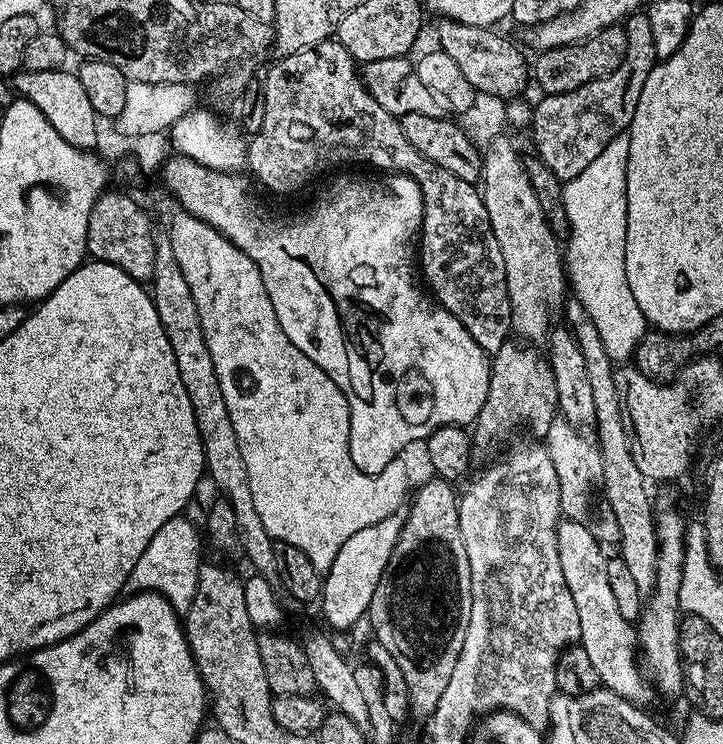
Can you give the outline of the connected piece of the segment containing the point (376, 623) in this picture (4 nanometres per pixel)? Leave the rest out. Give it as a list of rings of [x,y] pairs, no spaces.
[[[431,478],[411,497],[412,509],[407,509],[398,546],[390,554],[390,562],[384,567],[382,578],[374,590],[374,598],[366,613],[367,623],[372,623],[375,643],[386,646],[394,662],[406,674],[408,707],[411,715],[431,717],[438,706],[454,666],[462,654],[462,642],[466,642],[466,626],[470,626],[472,583],[470,582],[470,558],[466,558],[466,542],[460,525],[460,502],[449,481]]]

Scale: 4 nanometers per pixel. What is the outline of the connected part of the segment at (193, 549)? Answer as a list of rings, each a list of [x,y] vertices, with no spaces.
[[[185,515],[175,516],[151,538],[150,545],[146,546],[127,579],[125,591],[130,594],[158,592],[178,614],[186,614],[197,593],[200,565],[204,562],[202,546],[204,547],[201,531],[199,534]]]

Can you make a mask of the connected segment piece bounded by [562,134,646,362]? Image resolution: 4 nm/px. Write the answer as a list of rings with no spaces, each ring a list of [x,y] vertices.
[[[627,135],[615,136],[612,141],[578,174],[578,178],[567,181],[564,188],[564,216],[568,219],[568,244],[563,245],[562,255],[566,269],[566,280],[570,285],[571,295],[585,307],[590,321],[594,322],[599,337],[605,346],[606,354],[613,362],[624,360],[635,353],[640,339],[646,334],[646,321],[634,294],[630,294],[630,282],[626,282],[626,166],[630,154],[630,142]]]

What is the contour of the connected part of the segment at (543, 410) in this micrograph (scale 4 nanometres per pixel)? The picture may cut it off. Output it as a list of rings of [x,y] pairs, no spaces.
[[[506,342],[491,357],[490,390],[486,402],[481,404],[480,413],[475,418],[474,444],[477,449],[503,438],[507,432],[529,424],[537,434],[548,431],[550,422],[557,415],[554,374],[547,359],[535,352],[535,347],[524,342]]]

